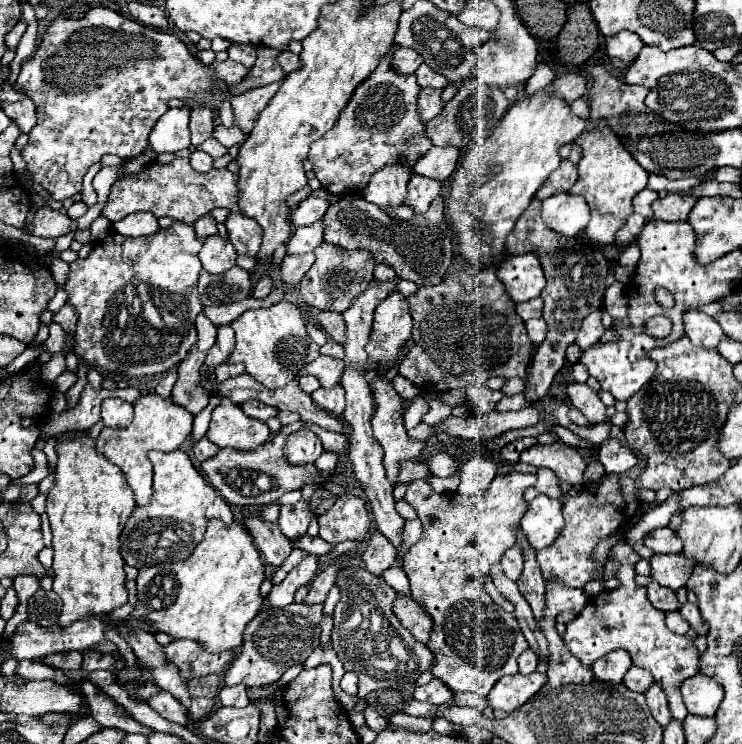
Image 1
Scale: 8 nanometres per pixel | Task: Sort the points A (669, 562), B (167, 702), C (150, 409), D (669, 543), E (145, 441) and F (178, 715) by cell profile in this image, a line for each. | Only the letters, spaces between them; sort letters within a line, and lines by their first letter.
A
B F
C E
D

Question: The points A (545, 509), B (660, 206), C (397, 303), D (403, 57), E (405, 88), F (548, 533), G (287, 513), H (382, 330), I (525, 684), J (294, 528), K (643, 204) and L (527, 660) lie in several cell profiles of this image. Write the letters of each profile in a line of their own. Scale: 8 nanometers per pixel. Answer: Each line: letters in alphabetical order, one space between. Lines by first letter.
A F
B
C H
D
E
G J
I
K
L

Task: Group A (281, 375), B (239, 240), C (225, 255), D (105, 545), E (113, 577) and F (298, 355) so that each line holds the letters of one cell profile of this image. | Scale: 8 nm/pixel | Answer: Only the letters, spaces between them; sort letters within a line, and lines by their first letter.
A F
B
C
D E

